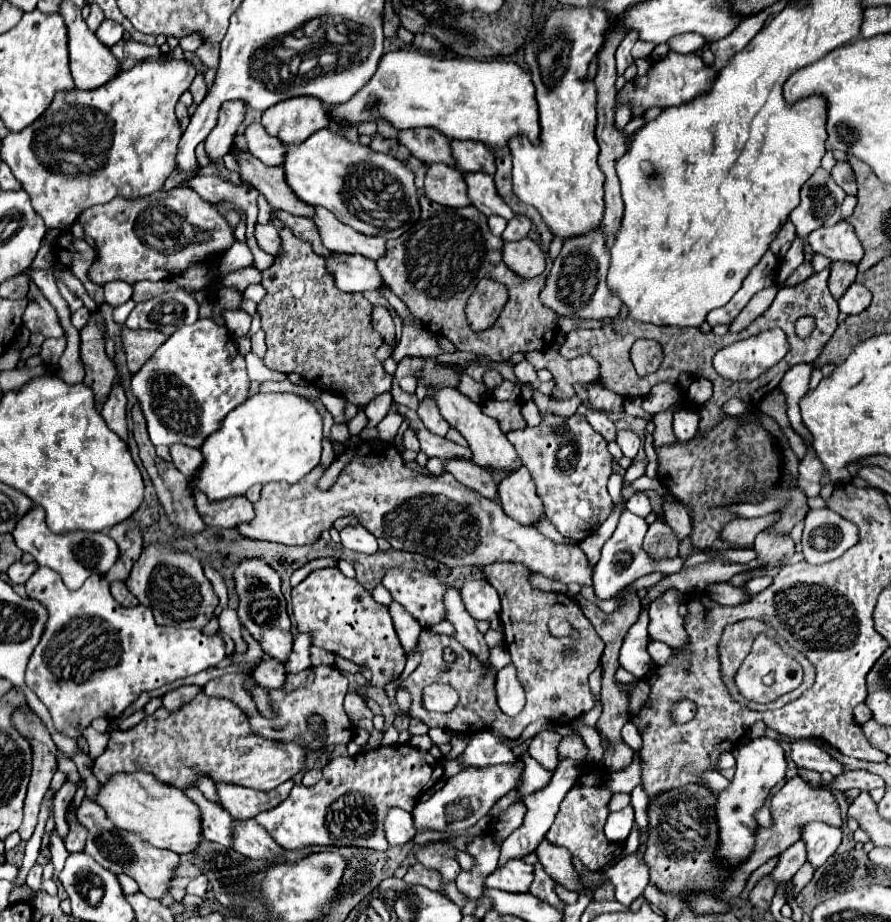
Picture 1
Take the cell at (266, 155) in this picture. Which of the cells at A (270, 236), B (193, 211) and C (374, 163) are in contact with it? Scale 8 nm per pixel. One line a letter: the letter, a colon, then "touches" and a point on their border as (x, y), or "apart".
A: apart
B: apart
C: touches (283, 155)

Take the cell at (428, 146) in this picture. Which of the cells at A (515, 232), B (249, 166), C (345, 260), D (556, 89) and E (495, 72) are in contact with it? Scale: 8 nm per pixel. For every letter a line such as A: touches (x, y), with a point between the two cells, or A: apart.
A: apart
B: apart
C: apart
D: apart
E: touches (426, 126)

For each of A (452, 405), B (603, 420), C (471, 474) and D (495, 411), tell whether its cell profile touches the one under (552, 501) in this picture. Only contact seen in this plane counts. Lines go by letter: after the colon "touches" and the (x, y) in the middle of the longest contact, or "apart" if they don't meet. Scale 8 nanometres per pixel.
A: touches (514, 449)
B: touches (592, 427)
C: apart
D: touches (516, 429)

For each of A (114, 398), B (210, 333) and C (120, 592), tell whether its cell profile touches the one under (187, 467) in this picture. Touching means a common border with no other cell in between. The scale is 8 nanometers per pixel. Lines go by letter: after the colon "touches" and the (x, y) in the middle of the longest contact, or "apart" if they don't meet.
A: apart
B: touches (185, 444)
C: apart

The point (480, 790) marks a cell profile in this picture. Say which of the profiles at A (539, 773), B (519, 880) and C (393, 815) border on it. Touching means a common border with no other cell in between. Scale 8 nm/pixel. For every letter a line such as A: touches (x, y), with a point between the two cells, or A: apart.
A: touches (522, 772)
B: apart
C: touches (412, 822)

